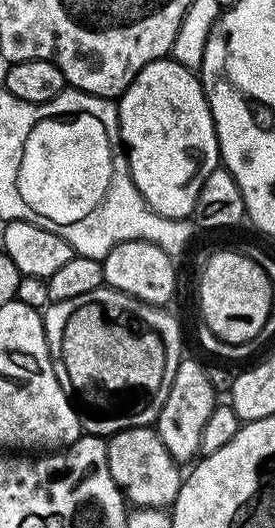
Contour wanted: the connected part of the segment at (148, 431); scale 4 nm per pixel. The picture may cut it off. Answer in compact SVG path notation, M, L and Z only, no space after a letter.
M146 425L115 432L107 439L106 450L112 478L133 505L168 508L174 504L184 476L179 463L168 454L155 427Z

